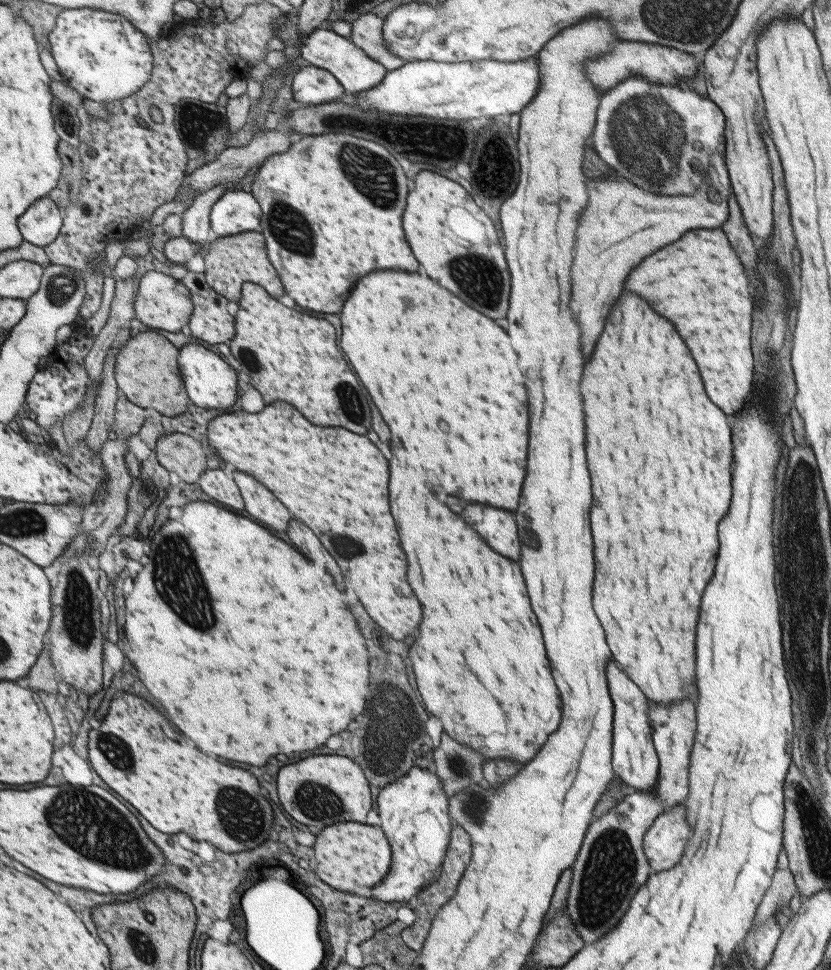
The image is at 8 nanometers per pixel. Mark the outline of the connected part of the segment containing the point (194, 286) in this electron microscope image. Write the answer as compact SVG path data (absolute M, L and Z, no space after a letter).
M188 271L181 281L192 292L194 302L188 332L211 345L229 344L236 335L236 316L227 310L230 300L213 290L204 272Z

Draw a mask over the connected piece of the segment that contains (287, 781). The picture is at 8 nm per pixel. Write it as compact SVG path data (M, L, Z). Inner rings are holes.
M311 756L279 772L279 798L286 813L305 824L313 834L341 822L365 822L371 794L361 768L347 756Z

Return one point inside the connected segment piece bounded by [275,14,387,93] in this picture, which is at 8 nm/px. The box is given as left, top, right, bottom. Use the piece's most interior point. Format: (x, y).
(350, 65)

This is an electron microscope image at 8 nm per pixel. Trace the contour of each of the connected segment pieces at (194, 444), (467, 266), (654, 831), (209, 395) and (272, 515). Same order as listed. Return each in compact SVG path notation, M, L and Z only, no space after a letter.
M168 433L161 436L156 456L169 472L175 472L184 482L195 484L207 470L207 454L203 444L185 433Z
M421 170L413 180L413 190L407 194L401 220L405 220L409 248L413 248L413 256L421 260L423 272L431 280L437 280L437 284L461 296L461 300L477 308L477 312L485 312L489 318L505 318L509 272L497 232L485 212L473 204L471 196L459 184Z
M675 805L657 815L657 818L653 819L652 827L648 828L644 835L644 852L649 860L649 868L656 873L673 867L683 855L683 847L690 835L690 829L685 822L685 808L682 805Z
M186 344L180 350L180 368L192 402L206 409L233 410L235 403L239 401L237 370L233 370L219 354L201 344Z
M235 472L235 476L241 494L244 496L246 504L244 510L259 522L263 522L265 526L285 532L291 522L291 512L287 510L287 506L253 476L247 476L243 472Z

